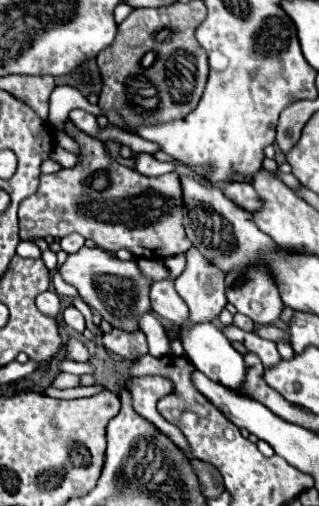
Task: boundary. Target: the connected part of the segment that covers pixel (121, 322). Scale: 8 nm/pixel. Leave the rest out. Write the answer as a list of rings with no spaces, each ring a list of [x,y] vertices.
[[[82,246],[76,254],[68,256],[68,260],[60,268],[60,274],[70,286],[78,290],[80,298],[102,316],[102,320],[112,324],[112,328],[120,328],[124,332],[138,332],[140,316],[152,312],[148,296],[152,280],[140,272],[136,262],[122,262],[110,252]]]

